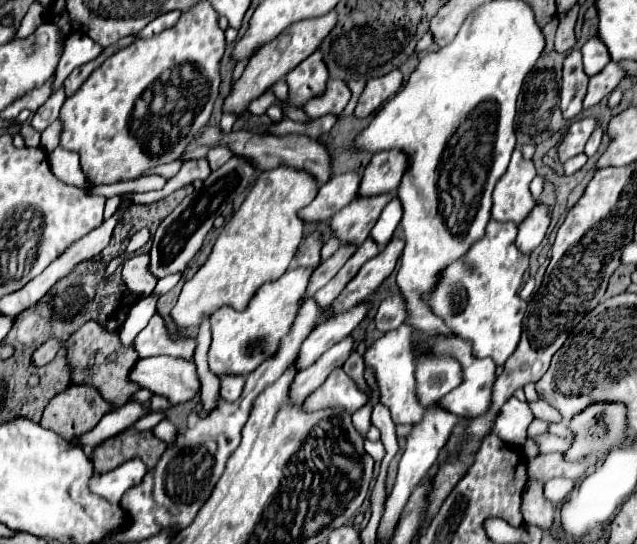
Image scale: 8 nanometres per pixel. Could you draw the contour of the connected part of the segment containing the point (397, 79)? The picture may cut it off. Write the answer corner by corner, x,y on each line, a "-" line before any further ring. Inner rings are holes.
393,70
381,78
369,80
355,108
355,116
357,118
371,116
381,108
381,104
385,104
385,100
395,96
401,90
401,86
403,86
403,74
399,70

